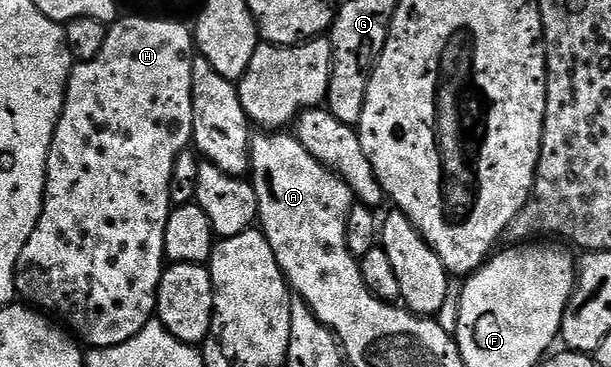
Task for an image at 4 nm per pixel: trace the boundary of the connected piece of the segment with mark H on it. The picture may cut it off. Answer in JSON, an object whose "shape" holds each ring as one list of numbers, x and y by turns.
{"shape":[[123,18,108,26,106,44,102,44,102,52,98,52,94,60,76,62,73,65,72,74,68,78,68,87,64,93,64,107,48,153,48,179,44,185,44,207,26,248,22,248,22,256,18,256,16,265,16,293,29,307,39,308,49,315,57,314,61,318,59,319,61,323,68,322,67,329,85,347,102,350,118,344,126,344,126,340,138,336,138,332,142,332,144,325,153,321,156,312,156,293,160,287,160,278,166,269,164,257,166,220,174,209,170,196,174,160,178,160,183,150,189,149,194,124,192,111,193,31,189,27,187,30,180,22,167,22,164,18]]}

